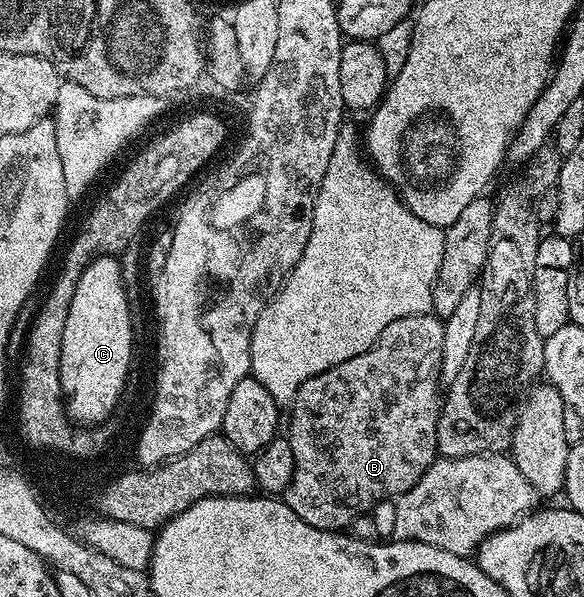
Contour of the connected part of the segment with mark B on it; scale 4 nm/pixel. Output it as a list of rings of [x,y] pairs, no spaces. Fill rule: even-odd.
[[[415,314],[414,316],[402,316],[402,320],[394,320],[382,328],[378,340],[366,352],[358,356],[350,356],[342,364],[322,372],[318,376],[310,376],[298,388],[298,392],[292,397],[290,409],[286,414],[287,440],[290,442],[291,451],[294,452],[294,472],[289,486],[282,494],[282,501],[306,524],[323,530],[343,531],[344,526],[351,524],[355,518],[366,515],[373,509],[376,503],[383,501],[386,496],[399,496],[405,494],[411,486],[418,484],[418,480],[430,468],[430,464],[436,461],[438,451],[436,448],[436,425],[440,419],[442,405],[442,383],[440,369],[442,368],[442,336],[444,335],[444,323],[435,314]]]

